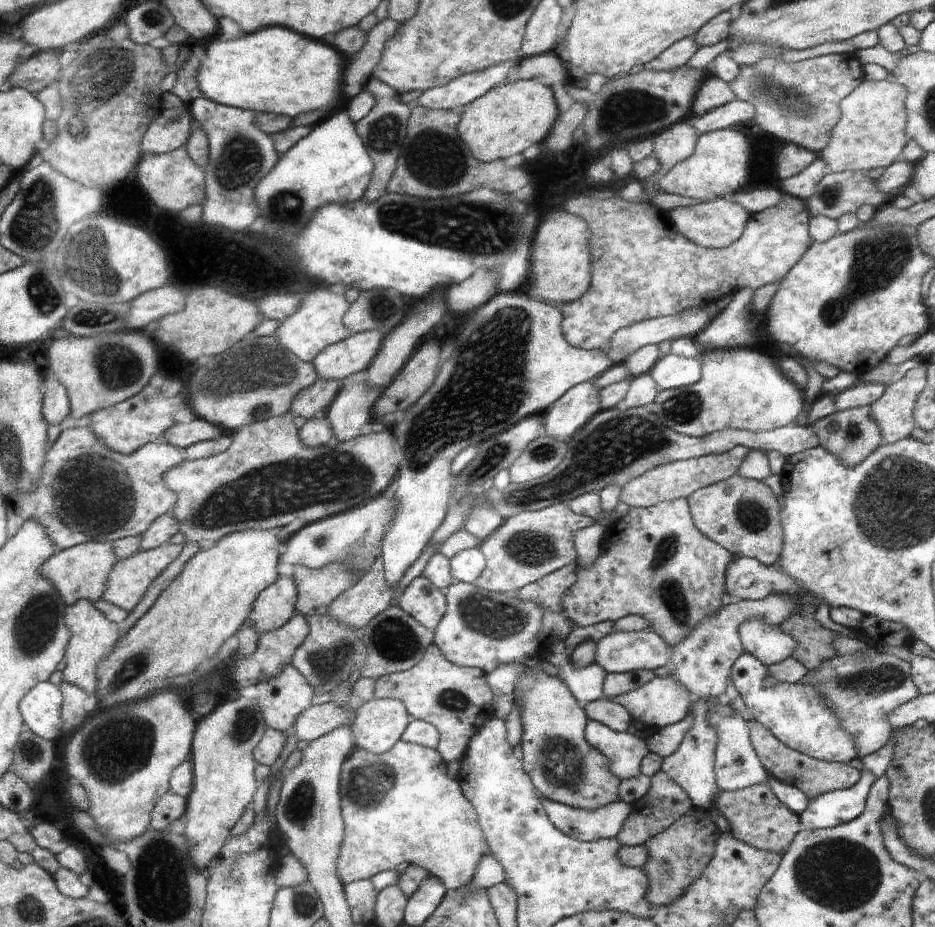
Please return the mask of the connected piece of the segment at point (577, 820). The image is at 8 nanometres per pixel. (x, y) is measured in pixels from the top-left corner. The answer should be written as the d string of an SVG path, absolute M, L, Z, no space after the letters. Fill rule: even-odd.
M537 792L538 800L549 815L549 819L568 836L592 842L598 839L614 839L622 823L630 814L633 804L623 800L602 806L598 810L580 810L552 802Z

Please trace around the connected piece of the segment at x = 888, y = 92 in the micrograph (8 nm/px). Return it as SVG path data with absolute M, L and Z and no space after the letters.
M864 80L841 101L841 118L833 127L828 146L820 152L831 173L843 171L868 172L887 168L900 160L908 136L908 116L905 108L908 90L890 80Z

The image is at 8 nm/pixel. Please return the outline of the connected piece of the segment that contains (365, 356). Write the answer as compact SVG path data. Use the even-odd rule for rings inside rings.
M369 331L350 334L348 339L330 345L311 361L318 380L346 382L355 373L360 375L360 370L378 352L380 342L378 331Z

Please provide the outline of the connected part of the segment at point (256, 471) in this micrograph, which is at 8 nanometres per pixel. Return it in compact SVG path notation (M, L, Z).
M289 413L272 419L261 421L252 425L247 425L242 429L233 433L235 438L235 444L232 447L217 456L207 457L206 459L190 459L186 460L173 467L169 472L165 473L165 482L169 485L169 488L173 492L177 493L178 503L175 507L173 516L180 522L181 534L190 542L192 545L199 545L202 549L209 550L219 544L219 541L230 535L231 533L242 531L245 529L270 529L275 527L282 527L284 524L290 524L293 520L302 520L304 524L308 525L327 517L336 515L344 510L352 507L356 507L364 502L382 494L382 490L392 482L398 466L394 462L394 446L395 439L392 438L391 429L387 428L383 432L366 434L366 436L359 435L358 437L352 438L348 441L332 440L332 444L326 444L320 447L308 447L305 446L304 441L301 440L301 436L298 436L298 428L294 424L294 418Z

